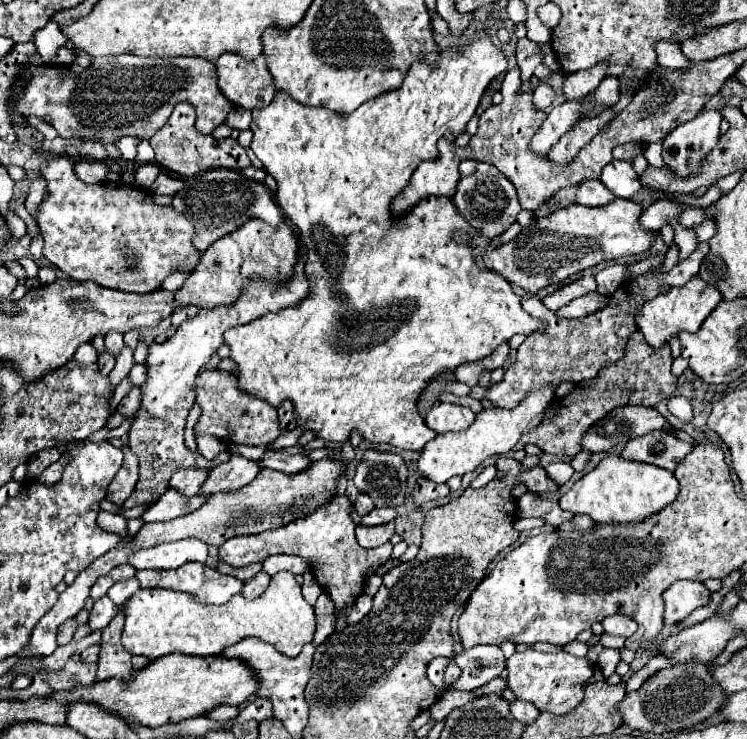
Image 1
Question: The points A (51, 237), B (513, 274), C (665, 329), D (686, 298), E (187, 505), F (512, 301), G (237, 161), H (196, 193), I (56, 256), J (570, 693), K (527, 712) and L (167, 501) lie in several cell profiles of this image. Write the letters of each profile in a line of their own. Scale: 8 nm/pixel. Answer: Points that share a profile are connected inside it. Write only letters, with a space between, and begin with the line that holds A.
A I
B
C D
E L
F
G
H
J
K

